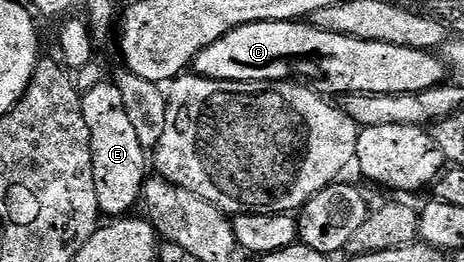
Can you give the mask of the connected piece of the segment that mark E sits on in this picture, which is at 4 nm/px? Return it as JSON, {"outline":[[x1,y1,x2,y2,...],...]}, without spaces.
{"outline":[[111,81,97,83,89,91,82,94,81,106,83,107,84,119,87,122,88,131,91,132,91,145,93,157,93,170,95,171,96,198,104,216,116,219,128,214,133,204,138,204,144,192,144,186,149,171,147,171,147,149,141,145,141,141,130,122,124,107,122,91]]}

